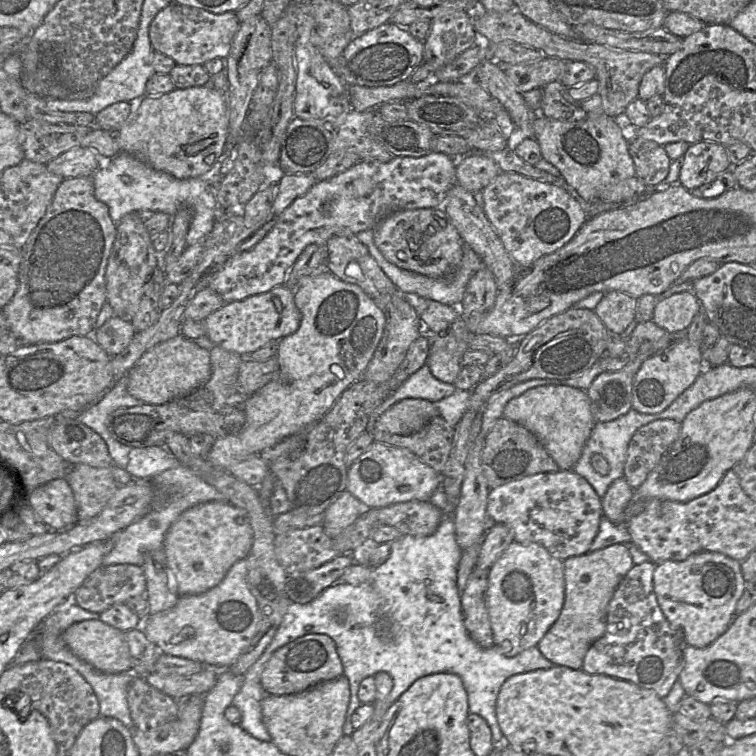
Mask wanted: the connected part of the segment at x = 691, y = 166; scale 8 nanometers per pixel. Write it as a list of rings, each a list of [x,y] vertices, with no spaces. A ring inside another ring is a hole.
[[[699,142],[692,144],[682,156],[679,184],[693,190],[728,170],[731,162],[726,147],[715,142]]]

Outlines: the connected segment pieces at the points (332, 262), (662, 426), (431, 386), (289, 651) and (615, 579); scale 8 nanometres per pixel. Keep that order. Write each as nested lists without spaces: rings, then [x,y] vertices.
[[[370,254],[348,262],[342,262],[338,257],[327,259],[327,268],[340,280],[359,286],[384,311],[386,325],[382,339],[360,379],[375,382],[387,381],[404,360],[411,344],[423,333],[419,314]]]
[[[659,419],[640,427],[632,436],[626,455],[623,477],[633,489],[638,488],[678,438],[681,423]]]
[[[424,364],[416,373],[412,374],[403,385],[388,396],[371,413],[367,424],[367,431],[375,428],[376,420],[391,406],[404,399],[423,399],[436,403],[453,394],[457,388],[454,384],[444,383],[436,379],[427,364]]]
[[[307,634],[277,649],[265,664],[260,682],[267,695],[298,694],[343,675],[333,640],[323,634]]]
[[[618,543],[563,561],[565,578],[563,607],[558,619],[537,645],[545,658],[555,665],[574,670],[582,668],[587,651],[605,633],[610,601],[620,581],[633,565],[628,546]]]

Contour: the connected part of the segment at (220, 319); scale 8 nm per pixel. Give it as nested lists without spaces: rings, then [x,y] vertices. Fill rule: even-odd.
[[[282,284],[243,300],[225,303],[205,319],[205,336],[216,346],[247,358],[271,341],[281,340],[296,332],[300,320],[301,314],[294,302],[294,290]]]

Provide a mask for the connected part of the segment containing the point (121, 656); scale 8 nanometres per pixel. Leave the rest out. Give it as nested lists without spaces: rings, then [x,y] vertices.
[[[85,620],[72,624],[63,632],[62,640],[75,656],[101,672],[118,674],[132,671],[125,633],[101,620]]]

